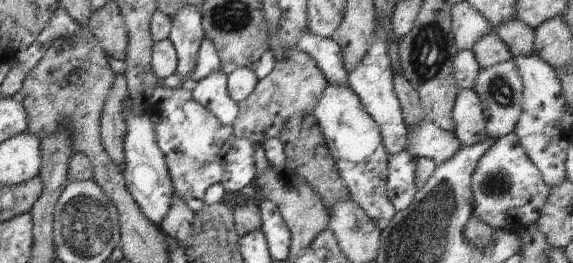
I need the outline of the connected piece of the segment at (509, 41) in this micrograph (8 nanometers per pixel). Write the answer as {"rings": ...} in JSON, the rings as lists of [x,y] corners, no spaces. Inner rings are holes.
{"rings":[[[517,17],[511,18],[509,22],[505,22],[501,26],[493,26],[491,33],[507,44],[507,47],[512,52],[512,58],[534,52],[534,29]]]}

